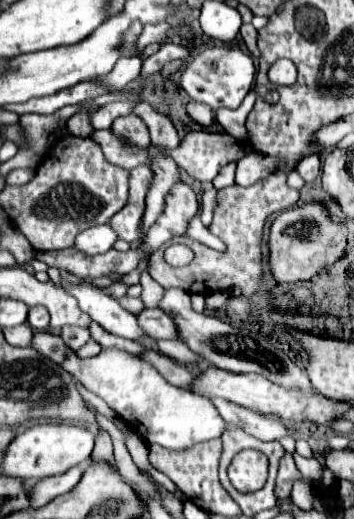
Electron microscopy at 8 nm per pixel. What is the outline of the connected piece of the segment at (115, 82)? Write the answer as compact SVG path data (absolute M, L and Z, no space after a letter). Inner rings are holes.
M139 57L121 58L109 74L96 78L95 81L107 84L110 92L121 91L124 89L123 86L139 76L141 66L142 60ZM132 71L135 71L135 73L130 73Z

